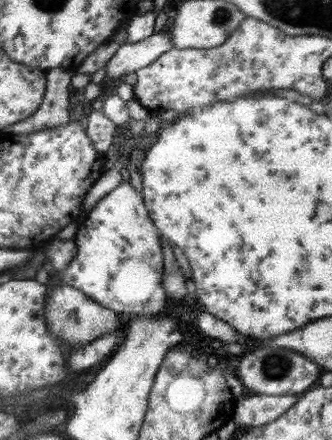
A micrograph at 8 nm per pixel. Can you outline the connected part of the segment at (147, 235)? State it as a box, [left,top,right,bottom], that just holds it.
[62,181,167,317]

